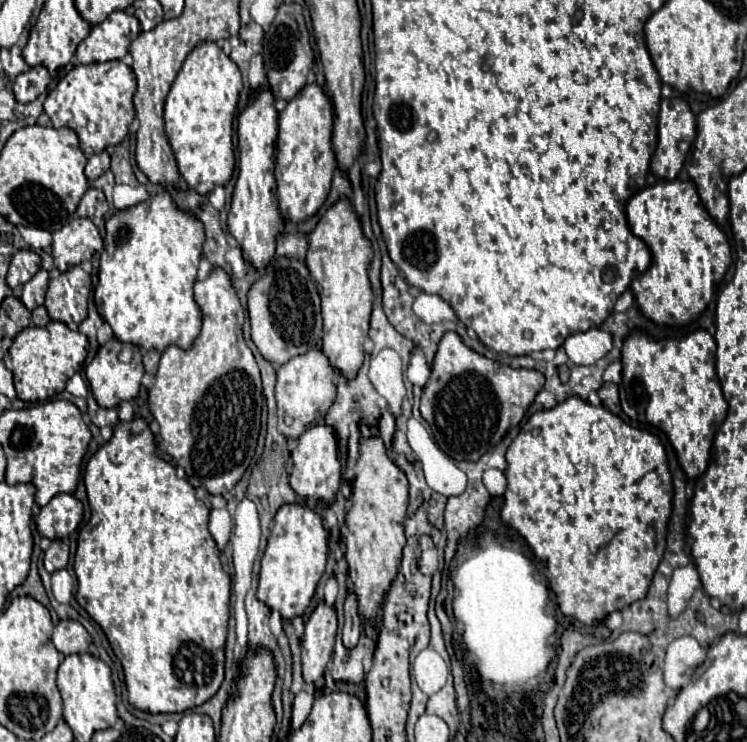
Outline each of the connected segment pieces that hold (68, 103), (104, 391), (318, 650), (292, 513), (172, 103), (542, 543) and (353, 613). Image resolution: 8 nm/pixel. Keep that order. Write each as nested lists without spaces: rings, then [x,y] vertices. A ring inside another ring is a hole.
[[[105,61],[91,65],[75,65],[59,85],[49,91],[45,99],[45,113],[53,127],[69,127],[77,133],[81,151],[89,157],[101,153],[109,145],[119,145],[129,133],[129,125],[135,119],[133,93],[137,79],[133,69],[123,61]]]
[[[115,337],[109,339],[105,345],[99,347],[97,355],[93,357],[93,361],[85,367],[85,375],[89,379],[89,385],[91,385],[91,391],[93,391],[93,397],[95,401],[101,405],[101,407],[117,407],[121,401],[131,401],[137,393],[139,393],[139,387],[141,387],[141,377],[143,377],[143,363],[141,363],[141,353],[139,353],[139,347],[131,345],[131,351],[133,351],[133,359],[129,363],[121,363],[117,359],[117,353],[123,349],[123,343],[117,341]]]
[[[325,603],[317,605],[305,623],[305,635],[301,641],[301,669],[305,683],[315,683],[323,677],[323,671],[333,655],[337,633],[337,615],[333,607]]]
[[[299,503],[281,507],[281,511],[277,511],[275,515],[265,553],[261,557],[257,599],[265,603],[271,611],[277,611],[285,621],[303,617],[305,609],[309,607],[315,595],[319,579],[325,573],[325,561],[327,561],[327,533],[321,525],[319,515]]]
[[[199,43],[183,61],[177,79],[171,85],[171,91],[165,101],[165,131],[169,143],[173,147],[179,173],[185,177],[187,185],[193,187],[197,193],[207,195],[217,185],[225,185],[235,167],[235,153],[233,153],[233,117],[239,103],[239,95],[243,89],[241,71],[239,67],[221,51],[217,43]]]
[[[573,395],[573,397],[565,399],[563,403],[555,405],[553,409],[537,411],[527,419],[527,423],[521,427],[519,435],[511,441],[511,445],[507,449],[505,477],[507,477],[507,491],[503,495],[505,503],[501,509],[501,519],[505,523],[509,523],[511,527],[515,527],[525,537],[525,541],[529,543],[529,547],[533,549],[533,553],[537,557],[545,557],[545,561],[547,561],[545,575],[549,579],[551,589],[557,595],[557,605],[563,611],[563,615],[575,617],[581,623],[589,625],[591,621],[601,621],[611,611],[623,609],[625,605],[631,605],[633,601],[639,601],[645,597],[647,587],[653,577],[653,571],[657,569],[657,565],[663,557],[663,551],[665,551],[665,533],[667,533],[667,521],[671,515],[671,497],[673,497],[671,489],[667,487],[667,483],[671,483],[667,455],[665,455],[665,449],[657,435],[653,435],[651,431],[631,427],[623,419],[613,415],[607,407],[603,407],[603,405],[595,407],[589,401],[583,401],[581,397]]]
[[[353,593],[345,599],[345,625],[343,625],[343,645],[345,649],[353,649],[361,637],[361,619],[357,613],[357,597]]]

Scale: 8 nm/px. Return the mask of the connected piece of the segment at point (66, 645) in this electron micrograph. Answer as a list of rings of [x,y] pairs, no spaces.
[[[59,621],[53,631],[53,645],[63,655],[71,655],[73,651],[87,651],[91,645],[91,635],[79,621]]]

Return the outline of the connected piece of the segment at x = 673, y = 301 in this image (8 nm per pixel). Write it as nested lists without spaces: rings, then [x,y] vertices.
[[[657,181],[651,187],[641,189],[627,201],[627,221],[633,233],[643,239],[651,251],[651,265],[645,273],[641,273],[633,283],[631,291],[639,303],[639,309],[645,317],[657,323],[675,323],[683,325],[693,321],[711,301],[717,285],[723,281],[729,265],[731,265],[731,245],[727,235],[719,229],[717,221],[709,215],[697,187],[693,181]]]

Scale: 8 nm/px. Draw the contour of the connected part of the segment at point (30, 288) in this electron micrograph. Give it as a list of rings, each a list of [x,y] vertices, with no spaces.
[[[39,269],[25,285],[23,285],[23,295],[21,301],[25,303],[25,307],[29,311],[33,311],[35,307],[43,305],[45,301],[45,291],[47,291],[47,283],[49,283],[49,273],[45,269]]]

